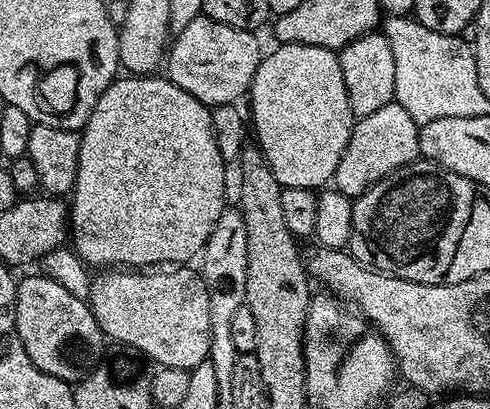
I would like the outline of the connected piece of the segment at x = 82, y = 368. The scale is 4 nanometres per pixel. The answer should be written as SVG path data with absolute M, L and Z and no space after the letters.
M45 274L21 277L16 290L16 330L28 358L44 374L67 382L77 382L103 359L104 337L89 303L64 290L60 282Z

